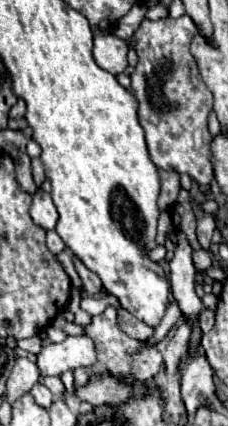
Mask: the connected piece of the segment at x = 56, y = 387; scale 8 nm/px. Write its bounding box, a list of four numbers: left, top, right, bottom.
[41,377,65,397]

